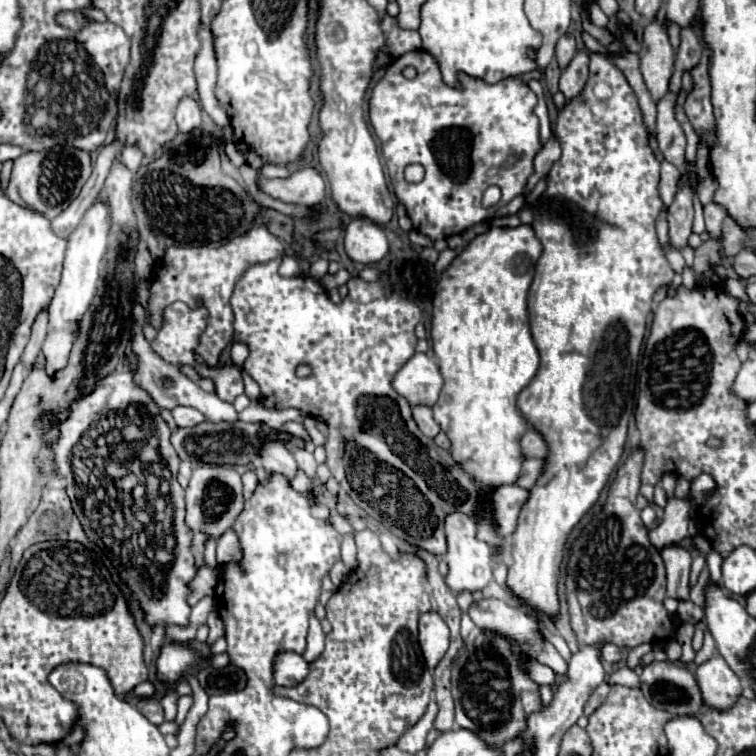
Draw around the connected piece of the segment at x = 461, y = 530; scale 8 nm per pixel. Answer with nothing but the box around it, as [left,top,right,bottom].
[444,512,492,594]

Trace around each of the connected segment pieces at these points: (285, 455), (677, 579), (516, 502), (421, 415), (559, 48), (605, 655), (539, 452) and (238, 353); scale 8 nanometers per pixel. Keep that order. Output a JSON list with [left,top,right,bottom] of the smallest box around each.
[[260,438,298,478],[662,544,692,600],[490,486,530,540],[412,406,440,438],[556,34,576,70],[600,644,622,664],[522,428,548,458],[232,342,250,364]]

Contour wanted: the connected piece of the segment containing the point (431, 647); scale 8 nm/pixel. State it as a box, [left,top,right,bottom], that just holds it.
[418,612,448,670]

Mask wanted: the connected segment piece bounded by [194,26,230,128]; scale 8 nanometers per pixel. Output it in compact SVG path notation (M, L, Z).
M202 26L200 32L200 40L202 40L202 48L196 56L196 80L198 80L198 94L200 94L200 102L202 108L214 118L214 122L220 128L226 128L230 124L224 108L218 104L218 98L214 96L214 88L216 88L216 78L218 78L218 68L216 68L216 60L214 60L214 50L212 50L212 40L210 40L210 32Z

